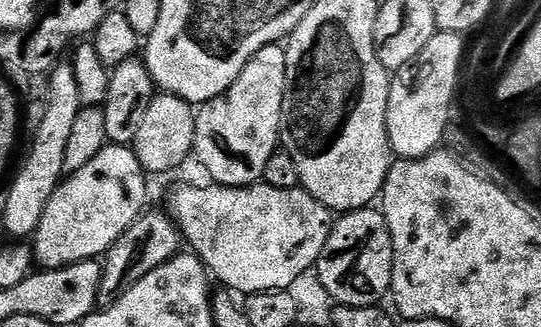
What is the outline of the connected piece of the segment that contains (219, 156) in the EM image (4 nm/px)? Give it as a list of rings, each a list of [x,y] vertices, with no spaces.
[[[271,44],[254,58],[233,84],[218,98],[199,105],[196,112],[194,156],[225,188],[247,188],[263,181],[266,162],[281,147],[280,119],[286,90],[286,54],[280,44]]]

